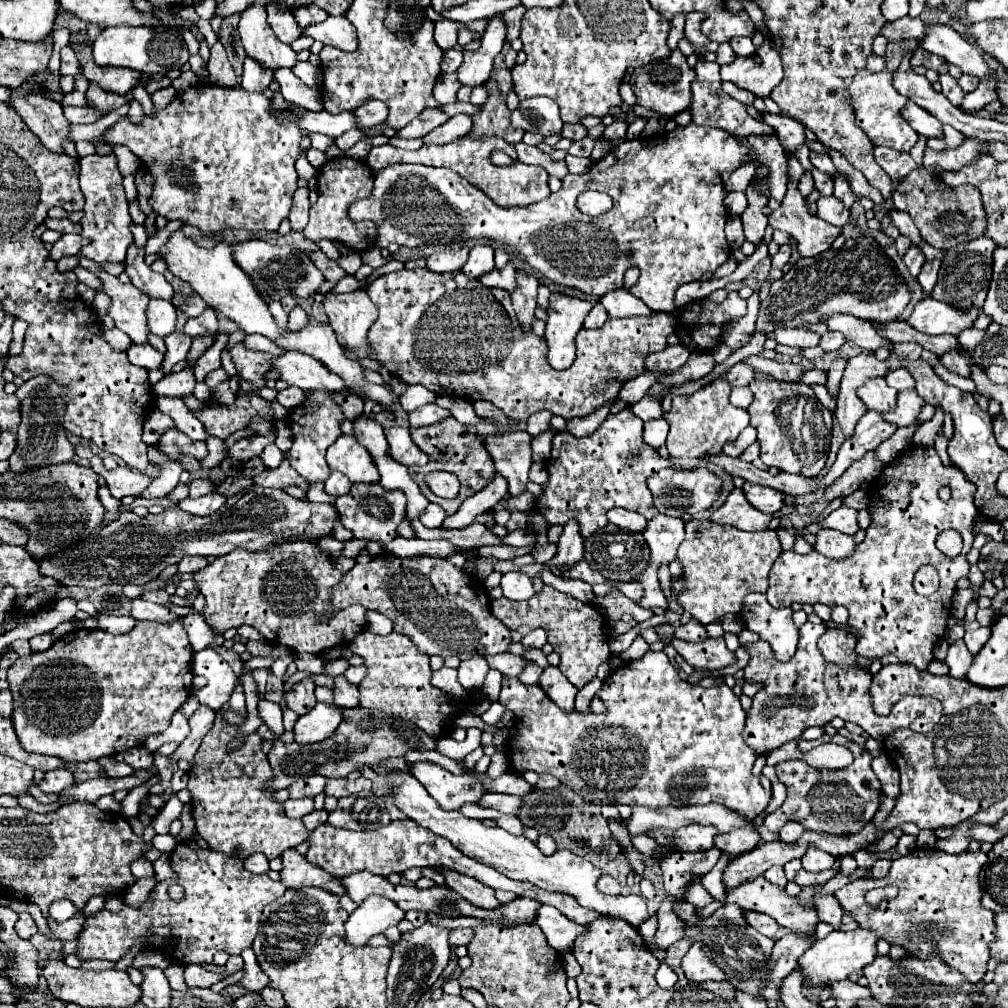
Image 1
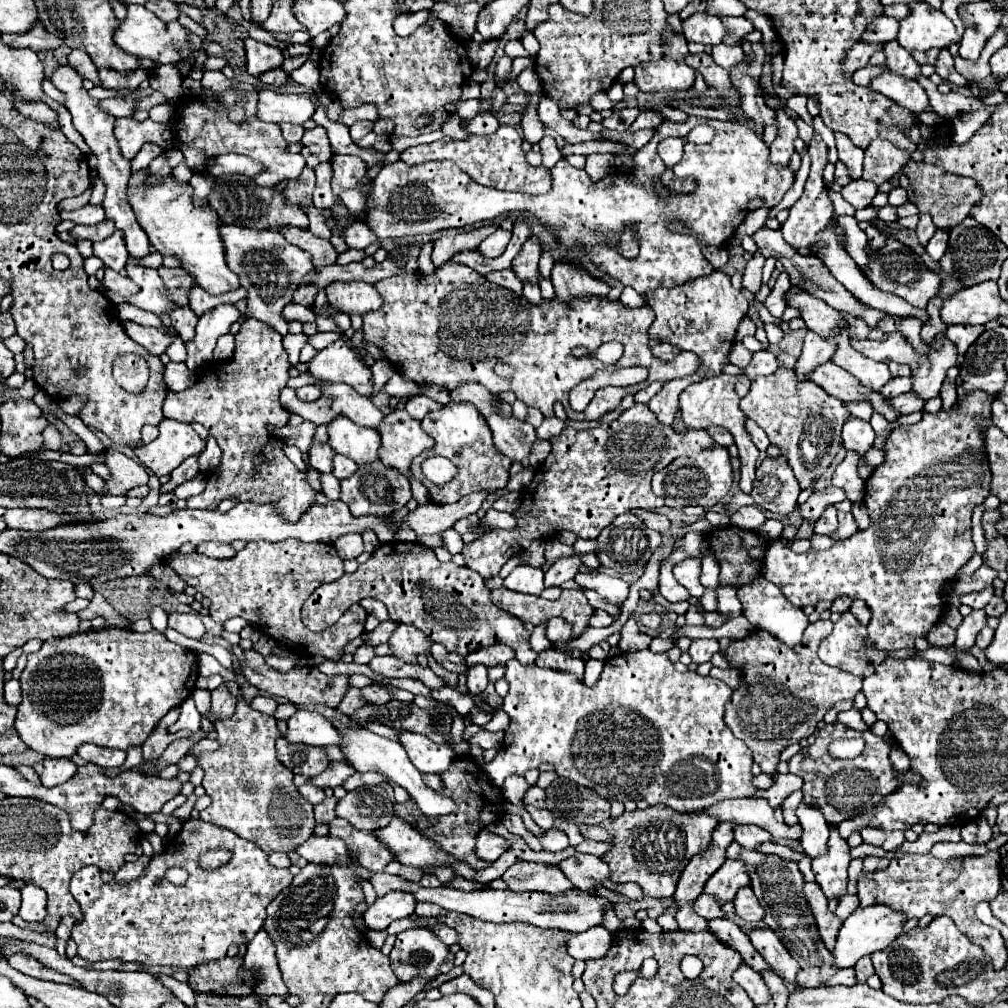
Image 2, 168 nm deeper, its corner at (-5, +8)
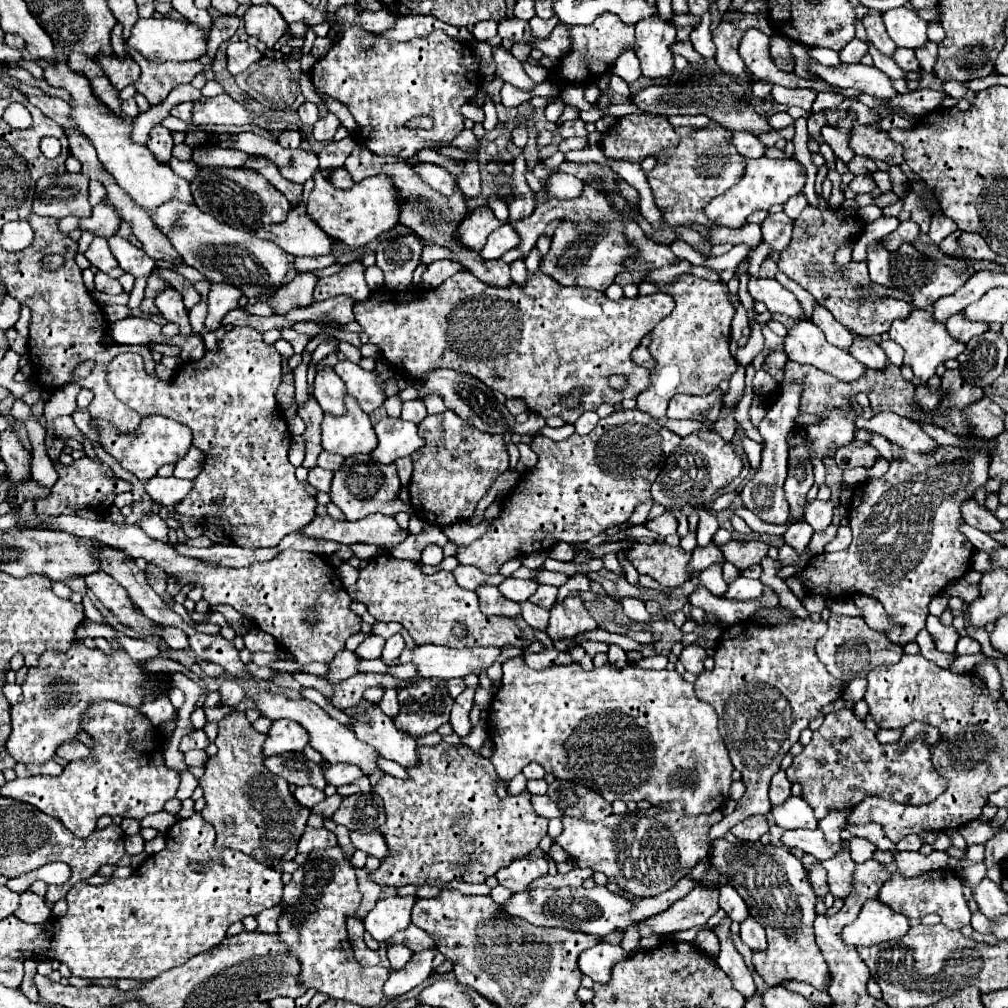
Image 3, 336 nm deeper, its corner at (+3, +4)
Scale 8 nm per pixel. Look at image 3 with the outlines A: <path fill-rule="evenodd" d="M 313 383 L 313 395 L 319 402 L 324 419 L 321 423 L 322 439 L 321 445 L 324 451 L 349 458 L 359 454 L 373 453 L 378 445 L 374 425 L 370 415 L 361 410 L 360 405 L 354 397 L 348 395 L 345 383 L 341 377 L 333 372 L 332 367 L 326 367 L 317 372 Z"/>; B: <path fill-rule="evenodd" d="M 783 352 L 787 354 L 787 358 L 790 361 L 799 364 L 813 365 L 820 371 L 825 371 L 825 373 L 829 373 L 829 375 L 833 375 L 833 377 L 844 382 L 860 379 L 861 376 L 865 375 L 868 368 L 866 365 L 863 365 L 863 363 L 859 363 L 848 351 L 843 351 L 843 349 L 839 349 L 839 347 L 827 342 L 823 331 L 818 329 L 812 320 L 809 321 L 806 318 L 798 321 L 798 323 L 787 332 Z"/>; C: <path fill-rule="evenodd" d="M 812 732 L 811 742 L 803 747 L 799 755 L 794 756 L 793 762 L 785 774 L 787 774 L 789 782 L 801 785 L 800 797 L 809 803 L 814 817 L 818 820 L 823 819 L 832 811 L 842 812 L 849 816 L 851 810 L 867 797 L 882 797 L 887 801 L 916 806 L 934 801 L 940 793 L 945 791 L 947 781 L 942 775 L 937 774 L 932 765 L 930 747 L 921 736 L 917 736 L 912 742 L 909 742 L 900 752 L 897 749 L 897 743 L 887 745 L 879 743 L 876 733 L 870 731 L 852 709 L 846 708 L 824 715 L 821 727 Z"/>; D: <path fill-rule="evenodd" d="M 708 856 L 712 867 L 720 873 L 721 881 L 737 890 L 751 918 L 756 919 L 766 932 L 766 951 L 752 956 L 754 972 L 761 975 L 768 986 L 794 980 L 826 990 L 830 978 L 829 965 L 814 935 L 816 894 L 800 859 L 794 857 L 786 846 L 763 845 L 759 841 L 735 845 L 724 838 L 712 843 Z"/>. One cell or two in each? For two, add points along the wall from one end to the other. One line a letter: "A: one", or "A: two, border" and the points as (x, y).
A: two, border (347, 394), (344, 396), (344, 414), (324, 414)
B: one
C: one
D: one

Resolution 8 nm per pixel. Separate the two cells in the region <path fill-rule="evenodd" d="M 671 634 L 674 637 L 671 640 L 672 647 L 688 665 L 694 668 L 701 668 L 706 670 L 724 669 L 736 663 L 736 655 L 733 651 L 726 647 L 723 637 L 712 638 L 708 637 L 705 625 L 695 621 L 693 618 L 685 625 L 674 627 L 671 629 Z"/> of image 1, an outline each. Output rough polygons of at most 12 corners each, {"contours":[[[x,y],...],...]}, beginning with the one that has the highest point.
{"contours":[[[693,618],[672,628],[675,639],[693,643],[708,638],[705,625]],[[723,637],[696,643],[673,638],[688,665],[706,670],[736,663]]]}

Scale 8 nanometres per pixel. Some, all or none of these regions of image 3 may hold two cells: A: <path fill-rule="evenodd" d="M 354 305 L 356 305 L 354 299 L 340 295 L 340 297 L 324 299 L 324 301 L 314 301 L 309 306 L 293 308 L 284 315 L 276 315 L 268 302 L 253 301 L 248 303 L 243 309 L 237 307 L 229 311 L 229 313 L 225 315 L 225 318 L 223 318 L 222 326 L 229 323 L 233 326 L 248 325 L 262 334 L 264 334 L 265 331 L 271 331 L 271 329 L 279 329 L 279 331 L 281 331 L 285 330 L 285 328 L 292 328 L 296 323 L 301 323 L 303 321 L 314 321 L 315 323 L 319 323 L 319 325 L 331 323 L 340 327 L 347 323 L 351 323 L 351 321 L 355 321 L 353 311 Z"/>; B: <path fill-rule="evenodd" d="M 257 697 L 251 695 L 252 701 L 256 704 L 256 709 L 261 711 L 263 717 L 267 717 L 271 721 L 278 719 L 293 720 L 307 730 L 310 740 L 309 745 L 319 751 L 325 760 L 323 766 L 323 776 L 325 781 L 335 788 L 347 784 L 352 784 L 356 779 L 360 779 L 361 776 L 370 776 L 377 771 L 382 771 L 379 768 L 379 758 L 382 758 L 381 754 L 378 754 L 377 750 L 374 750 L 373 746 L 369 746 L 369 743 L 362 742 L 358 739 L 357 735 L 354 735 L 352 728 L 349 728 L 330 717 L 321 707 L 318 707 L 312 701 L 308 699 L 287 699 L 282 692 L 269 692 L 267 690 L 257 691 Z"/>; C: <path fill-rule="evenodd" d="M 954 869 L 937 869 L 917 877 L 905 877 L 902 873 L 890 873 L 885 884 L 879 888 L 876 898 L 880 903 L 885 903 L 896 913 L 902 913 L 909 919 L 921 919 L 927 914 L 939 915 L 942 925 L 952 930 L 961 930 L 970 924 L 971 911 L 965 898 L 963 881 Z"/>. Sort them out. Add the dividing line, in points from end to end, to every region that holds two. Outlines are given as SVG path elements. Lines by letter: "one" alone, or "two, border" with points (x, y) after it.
A: two, border (243, 309), (261, 316), (274, 314)
B: two, border (325, 764), (337, 762), (352, 763), (358, 766), (363, 774)
C: one

